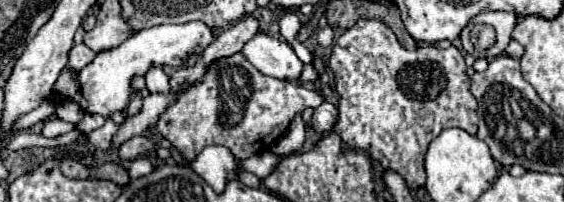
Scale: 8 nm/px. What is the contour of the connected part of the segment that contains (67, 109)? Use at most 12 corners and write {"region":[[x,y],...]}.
{"region":[[61,102],[57,118],[77,126],[85,112],[75,102]]}

